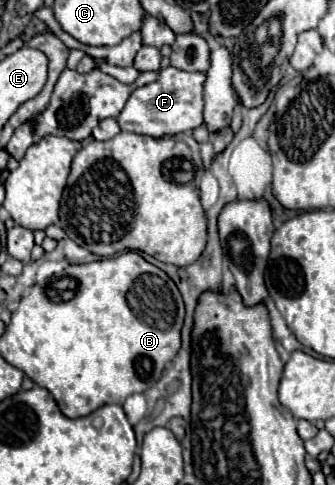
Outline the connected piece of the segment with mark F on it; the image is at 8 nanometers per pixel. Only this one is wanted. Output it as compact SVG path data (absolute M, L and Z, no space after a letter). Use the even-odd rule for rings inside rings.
M164 68L160 70L160 76L156 82L136 88L124 110L118 116L118 124L122 130L144 134L144 136L172 136L186 130L194 130L200 126L202 120L202 108L204 108L204 72L184 72L178 68Z

